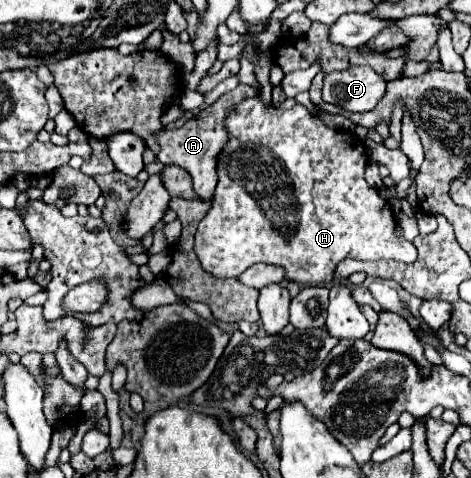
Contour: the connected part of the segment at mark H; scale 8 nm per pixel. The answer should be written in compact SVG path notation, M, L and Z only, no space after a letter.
M259 96L241 100L239 104L235 104L235 108L229 108L229 114L225 116L225 128L229 128L227 130L229 140L223 146L223 152L219 154L219 160L217 160L219 182L217 182L217 188L215 188L213 204L211 204L209 212L205 214L205 218L201 220L197 232L195 232L195 254L197 254L205 272L209 272L213 276L219 276L219 278L237 278L251 264L263 262L263 264L283 266L285 280L297 282L297 284L303 284L303 286L311 286L311 284L329 284L329 282L333 282L333 272L335 272L337 264L345 258L355 258L355 260L381 260L381 258L385 258L385 260L397 260L397 262L413 262L417 258L417 248L409 240L395 236L397 222L395 222L391 204L387 200L383 200L381 194L365 182L367 152L365 152L365 144L353 132L341 132L341 130L325 126L323 120L317 114L311 114L301 104L295 104L291 110L275 110L273 106L265 106Z

